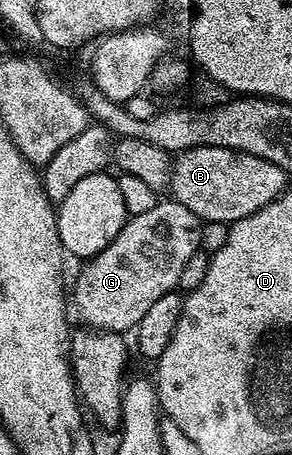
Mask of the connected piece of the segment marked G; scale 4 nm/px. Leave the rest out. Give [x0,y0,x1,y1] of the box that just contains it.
[71,200,203,335]

